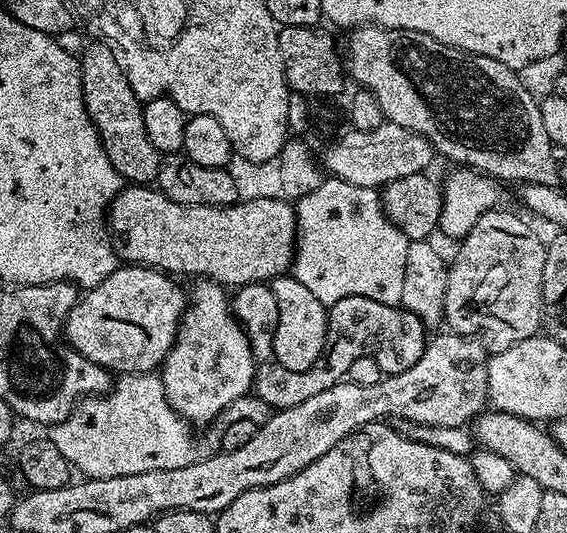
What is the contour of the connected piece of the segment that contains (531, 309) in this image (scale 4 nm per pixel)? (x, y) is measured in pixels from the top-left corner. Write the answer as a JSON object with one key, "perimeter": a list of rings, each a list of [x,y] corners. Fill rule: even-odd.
{"perimeter":[[[495,208],[484,212],[480,220],[461,239],[458,255],[446,271],[445,325],[453,333],[469,334],[482,339],[491,351],[507,350],[518,342],[535,337],[543,329],[542,273],[546,259],[546,242],[534,235],[534,230],[518,214]]]}

